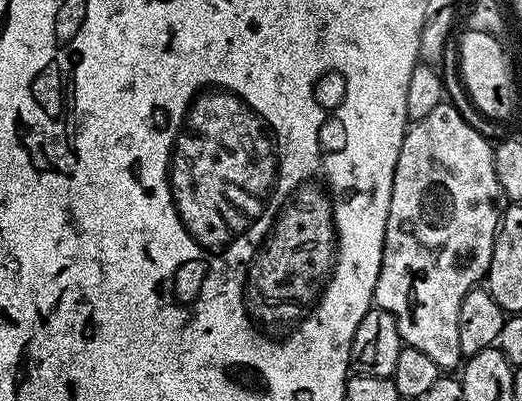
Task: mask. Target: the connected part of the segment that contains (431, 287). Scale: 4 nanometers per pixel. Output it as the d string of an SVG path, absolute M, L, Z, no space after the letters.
M442 103L426 119L409 124L402 151L398 151L374 301L394 315L401 342L407 348L423 351L438 363L441 371L452 371L456 364L456 368L461 364L458 307L462 307L466 291L477 288L487 278L496 230L500 228L500 201L505 200L505 195L494 171L494 145L490 142L488 137L478 135L453 105Z

